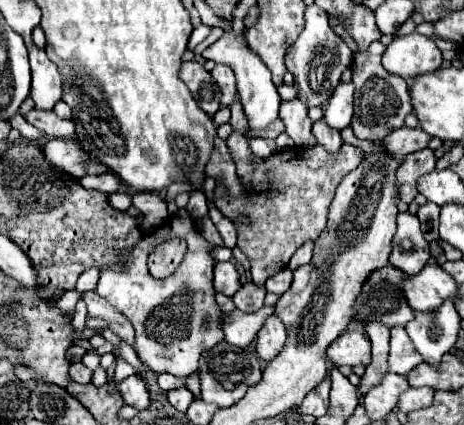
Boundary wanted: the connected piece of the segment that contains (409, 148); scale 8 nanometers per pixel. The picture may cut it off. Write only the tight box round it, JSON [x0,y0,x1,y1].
[383,128,429,158]

